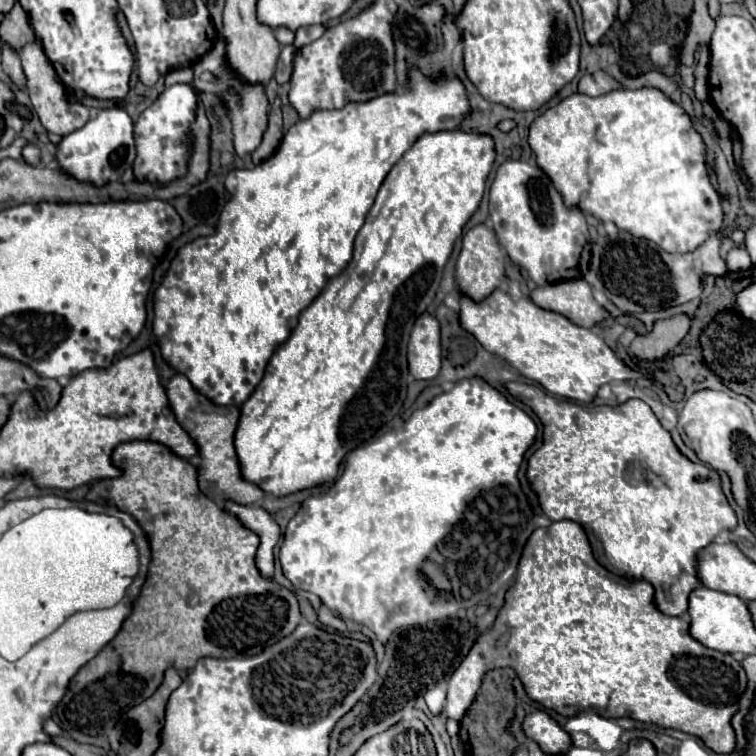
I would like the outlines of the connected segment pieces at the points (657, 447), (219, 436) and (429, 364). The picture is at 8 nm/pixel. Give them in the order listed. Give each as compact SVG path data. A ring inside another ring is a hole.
M508 382L504 386L506 386L506 390L516 400L520 400L526 406L532 408L532 412L540 418L542 428L544 428L542 430L542 446L528 458L528 468L526 468L526 480L528 480L530 488L536 492L538 504L542 508L542 512L550 520L562 520L562 518L566 518L566 520L578 522L584 528L586 536L588 536L588 542L592 546L594 558L606 570L610 570L610 572L614 572L618 576L638 578L638 580L642 578L642 580L650 582L654 586L654 604L656 604L656 608L660 612L670 614L670 616L686 614L688 594L698 586L698 578L696 578L696 556L698 556L698 552L704 546L708 546L720 530L732 530L736 526L736 514L734 514L734 510L730 508L726 496L720 490L720 478L718 478L718 474L712 468L704 466L704 464L694 464L688 458L684 458L680 454L680 450L674 446L672 436L668 434L668 430L664 430L660 426L660 422L658 422L656 414L652 412L652 408L646 402L638 400L638 398L630 398L630 400L626 400L624 404L618 404L618 406L580 406L580 404L574 404L570 400L546 394L546 390L542 390L538 386L530 386L530 384L522 384L522 382Z
M174 374L170 382L166 384L166 396L168 404L178 420L178 424L186 430L186 434L194 440L200 456L200 466L198 466L198 488L204 496L212 500L232 500L238 504L252 504L264 496L264 492L258 486L252 486L250 482L244 482L240 478L240 468L238 468L238 458L234 450L234 430L238 422L238 408L236 406L214 406L210 404L202 394L198 394L188 378L184 374ZM200 406L208 406L212 412L202 412Z
M428 312L418 316L410 334L408 368L418 380L432 380L440 372L440 324Z

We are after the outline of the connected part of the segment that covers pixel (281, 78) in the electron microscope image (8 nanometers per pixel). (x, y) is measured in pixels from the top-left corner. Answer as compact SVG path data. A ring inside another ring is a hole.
M284 46L280 52L280 58L276 62L276 82L284 84L288 82L290 74L292 74L292 58L294 58L296 48L294 46Z

